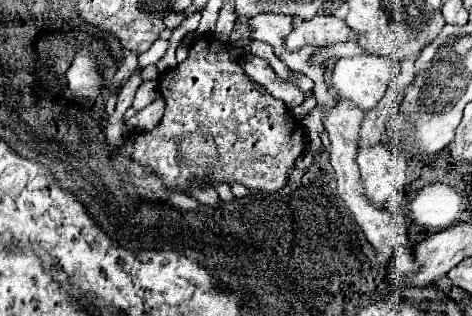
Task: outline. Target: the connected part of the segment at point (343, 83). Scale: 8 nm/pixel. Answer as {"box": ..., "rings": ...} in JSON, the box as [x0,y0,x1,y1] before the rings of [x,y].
{"box":[330,54,400,112],"rings":[[[360,54],[360,56],[354,56],[354,58],[340,58],[334,64],[332,78],[330,78],[330,86],[332,86],[332,92],[334,92],[334,100],[336,102],[348,100],[356,108],[368,112],[368,110],[372,110],[378,104],[378,100],[384,96],[384,92],[388,88],[388,82],[398,72],[400,72],[398,70],[398,64],[394,66],[390,58],[382,58],[382,56],[374,56],[374,54]]]}

